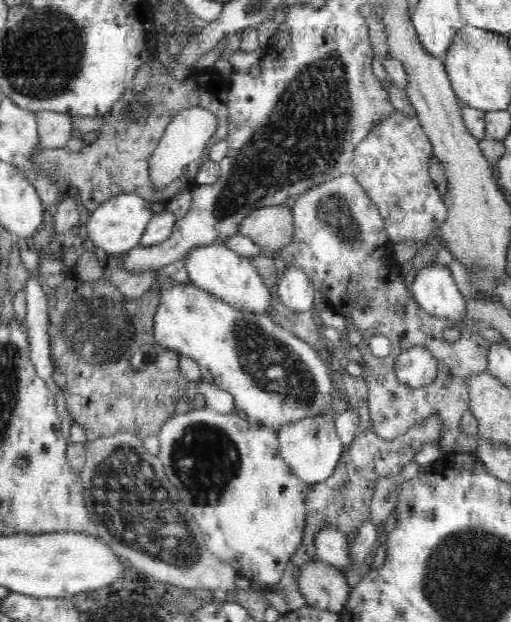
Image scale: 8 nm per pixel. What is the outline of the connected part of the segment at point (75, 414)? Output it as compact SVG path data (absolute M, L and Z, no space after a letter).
M106 266L105 271L96 283L85 283L77 277L75 267L69 267L67 276L58 287L48 287L51 356L57 369L67 378L63 395L68 414L73 422L84 428L88 442L121 431L144 439L157 435L163 423L175 414L174 407L186 396L190 382L179 371L179 354L159 345L153 337L159 293L149 290L138 299L129 301L115 285L111 285L109 267Z

